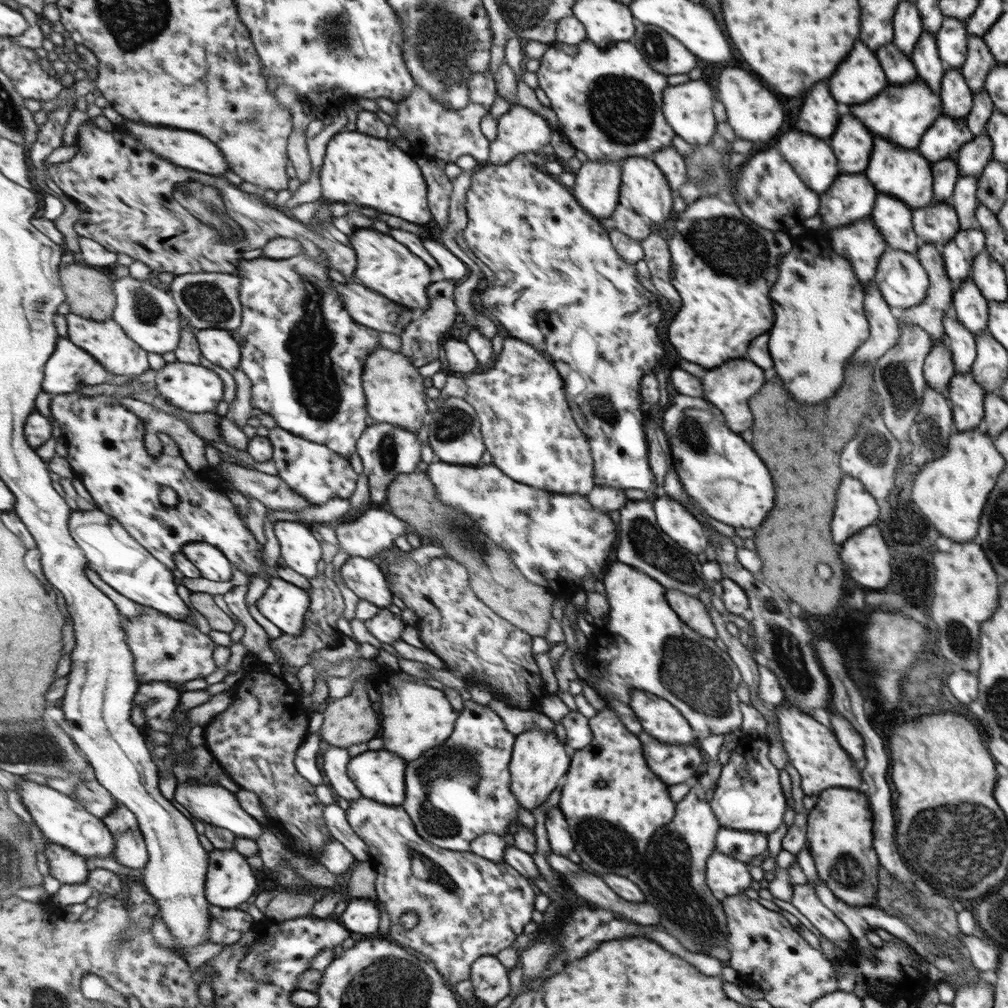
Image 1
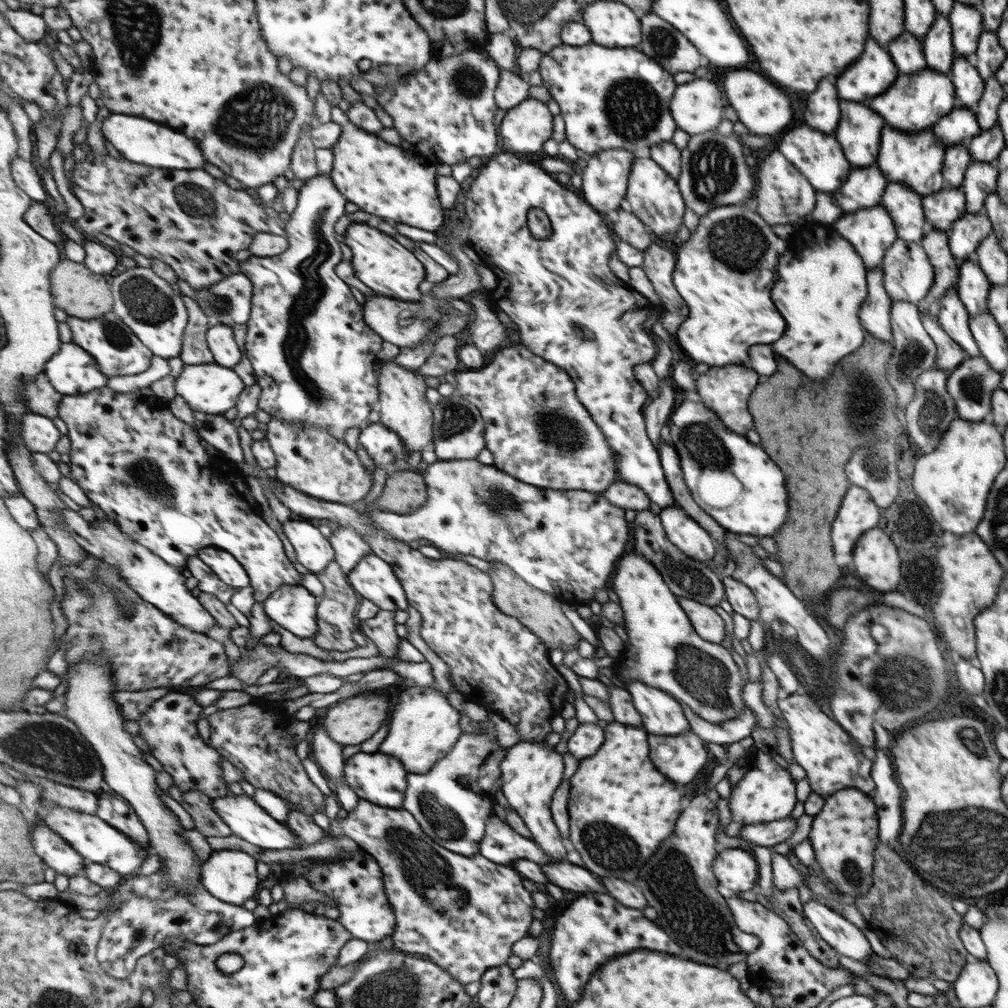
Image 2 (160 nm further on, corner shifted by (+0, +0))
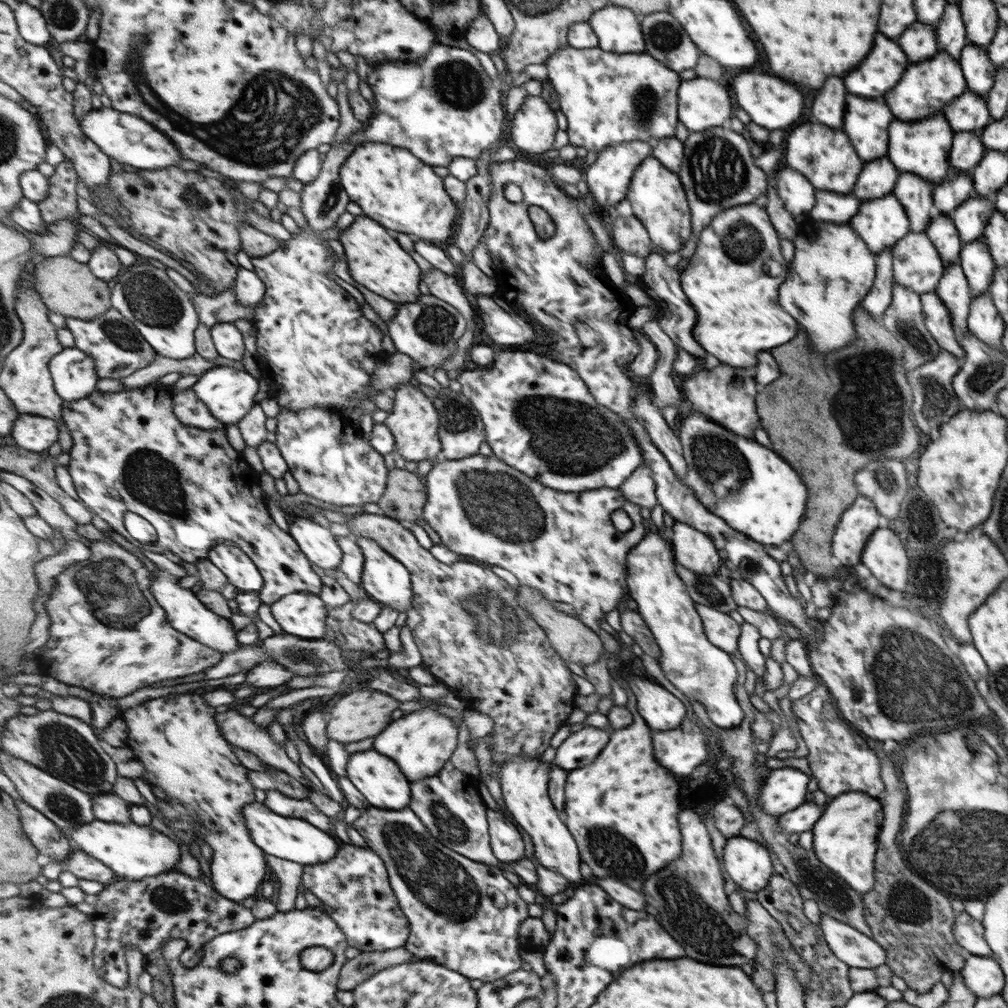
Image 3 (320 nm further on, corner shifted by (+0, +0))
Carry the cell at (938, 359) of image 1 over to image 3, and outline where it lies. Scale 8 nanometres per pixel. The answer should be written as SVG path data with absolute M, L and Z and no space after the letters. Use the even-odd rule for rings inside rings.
M934 291L921 295L922 316L925 328L942 350L950 352L956 359L963 358L962 348L957 342L951 318L946 306Z

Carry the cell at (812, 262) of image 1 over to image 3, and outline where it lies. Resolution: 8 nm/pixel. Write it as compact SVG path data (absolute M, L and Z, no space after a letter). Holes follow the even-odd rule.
M803 221L797 227L793 244L795 251L789 264L790 272L783 280L783 288L779 288L779 304L783 304L790 316L805 329L815 352L831 352L847 346L856 336L853 325L855 306L874 285L873 274L877 274L877 266L873 264L877 261L847 222Z

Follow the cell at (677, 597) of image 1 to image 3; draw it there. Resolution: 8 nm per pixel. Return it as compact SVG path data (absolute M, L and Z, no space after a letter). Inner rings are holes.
M694 603L696 611L702 617L706 636L711 644L718 645L723 652L735 653L738 650L740 625L729 617L728 613L711 608L710 605Z

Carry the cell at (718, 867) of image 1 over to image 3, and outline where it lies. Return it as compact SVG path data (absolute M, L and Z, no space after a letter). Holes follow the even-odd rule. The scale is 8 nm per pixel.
M743 838L726 839L723 847L723 872L739 888L757 892L769 883L772 864L768 850L758 842Z

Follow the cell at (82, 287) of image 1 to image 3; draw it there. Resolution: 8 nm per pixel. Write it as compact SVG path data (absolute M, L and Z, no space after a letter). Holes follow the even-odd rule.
M69 255L47 257L35 267L37 292L49 310L63 314L65 318L93 320L112 307L112 292L107 281L94 276L90 266L73 260Z

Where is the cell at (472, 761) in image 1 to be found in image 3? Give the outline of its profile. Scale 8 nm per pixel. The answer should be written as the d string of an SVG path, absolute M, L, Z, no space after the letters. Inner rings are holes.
M448 763L438 776L411 784L413 792L409 807L420 816L431 834L447 848L462 853L471 860L500 867L502 864L491 846L489 810L479 794L481 782L480 777L468 777L461 770L457 770L453 764Z

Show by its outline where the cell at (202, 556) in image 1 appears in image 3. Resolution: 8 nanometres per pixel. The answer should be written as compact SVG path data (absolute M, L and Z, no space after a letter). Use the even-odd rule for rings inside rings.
M223 542L211 549L208 558L228 576L239 592L261 591L264 587L262 572L241 547Z

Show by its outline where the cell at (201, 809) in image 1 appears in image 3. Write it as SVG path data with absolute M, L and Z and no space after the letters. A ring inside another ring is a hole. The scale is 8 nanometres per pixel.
M253 802L242 811L247 819L251 836L266 854L272 854L285 860L298 862L305 867L313 864L326 863L338 855L342 843L330 833L323 832L317 825L299 818L286 818L267 808L265 803Z

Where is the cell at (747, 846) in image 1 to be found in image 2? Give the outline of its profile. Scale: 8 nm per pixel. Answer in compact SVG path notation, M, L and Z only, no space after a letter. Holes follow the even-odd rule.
M781 819L771 821L770 823L759 823L754 825L745 825L742 827L740 836L735 836L738 840L741 838L749 844L757 846L773 846L778 842L784 842L791 836L795 830L795 819Z

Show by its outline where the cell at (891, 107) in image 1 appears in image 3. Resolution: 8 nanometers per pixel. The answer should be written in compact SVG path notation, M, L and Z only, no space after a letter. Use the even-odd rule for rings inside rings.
M938 49L937 54L928 60L909 65L902 75L899 84L891 88L885 96L885 104L895 112L895 119L902 121L914 121L926 119L945 109L945 104L953 101L966 91L966 79L962 68L950 54Z

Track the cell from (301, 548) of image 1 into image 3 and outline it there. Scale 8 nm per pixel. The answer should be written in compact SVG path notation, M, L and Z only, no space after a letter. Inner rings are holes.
M299 517L289 525L288 532L313 564L323 570L340 568L344 552L329 528L324 528L311 518Z

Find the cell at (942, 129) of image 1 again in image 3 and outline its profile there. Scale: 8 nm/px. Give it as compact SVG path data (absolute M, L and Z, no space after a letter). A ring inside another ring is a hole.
M965 91L963 95L959 95L953 101L945 104L942 113L955 133L961 131L979 132L991 121L985 96L971 91Z

